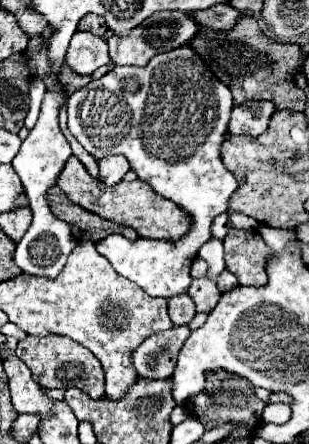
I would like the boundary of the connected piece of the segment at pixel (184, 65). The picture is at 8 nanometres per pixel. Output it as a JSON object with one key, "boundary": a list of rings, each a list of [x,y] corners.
{"boundary":[[[188,45],[156,55],[146,67],[114,67],[100,79],[90,81],[68,97],[68,129],[94,159],[124,155],[130,167],[138,173],[140,181],[148,183],[158,195],[174,201],[180,209],[184,209],[186,215],[192,217],[192,229],[188,229],[188,235],[180,237],[178,241],[146,237],[130,241],[124,239],[123,235],[112,234],[95,244],[97,251],[110,261],[110,265],[120,275],[140,285],[150,297],[170,299],[188,291],[192,283],[192,259],[210,239],[212,219],[228,211],[228,199],[236,191],[238,181],[224,167],[220,159],[220,145],[228,135],[232,107],[234,101],[230,89],[220,79],[216,79],[216,75],[212,75],[212,71],[208,71],[200,59],[196,59],[196,51],[192,51]]]}

